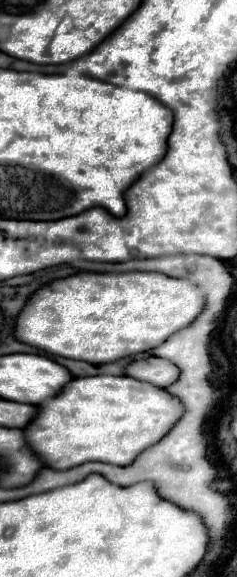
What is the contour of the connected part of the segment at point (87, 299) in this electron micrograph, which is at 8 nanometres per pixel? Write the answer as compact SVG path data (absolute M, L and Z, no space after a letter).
M78 273L66 279L52 281L38 289L22 313L16 319L16 339L38 347L50 355L60 355L68 359L86 361L92 365L112 363L152 347L158 347L168 339L168 335L180 331L180 327L188 327L196 315L204 311L204 295L200 295L200 287L186 279L174 279L164 273Z

